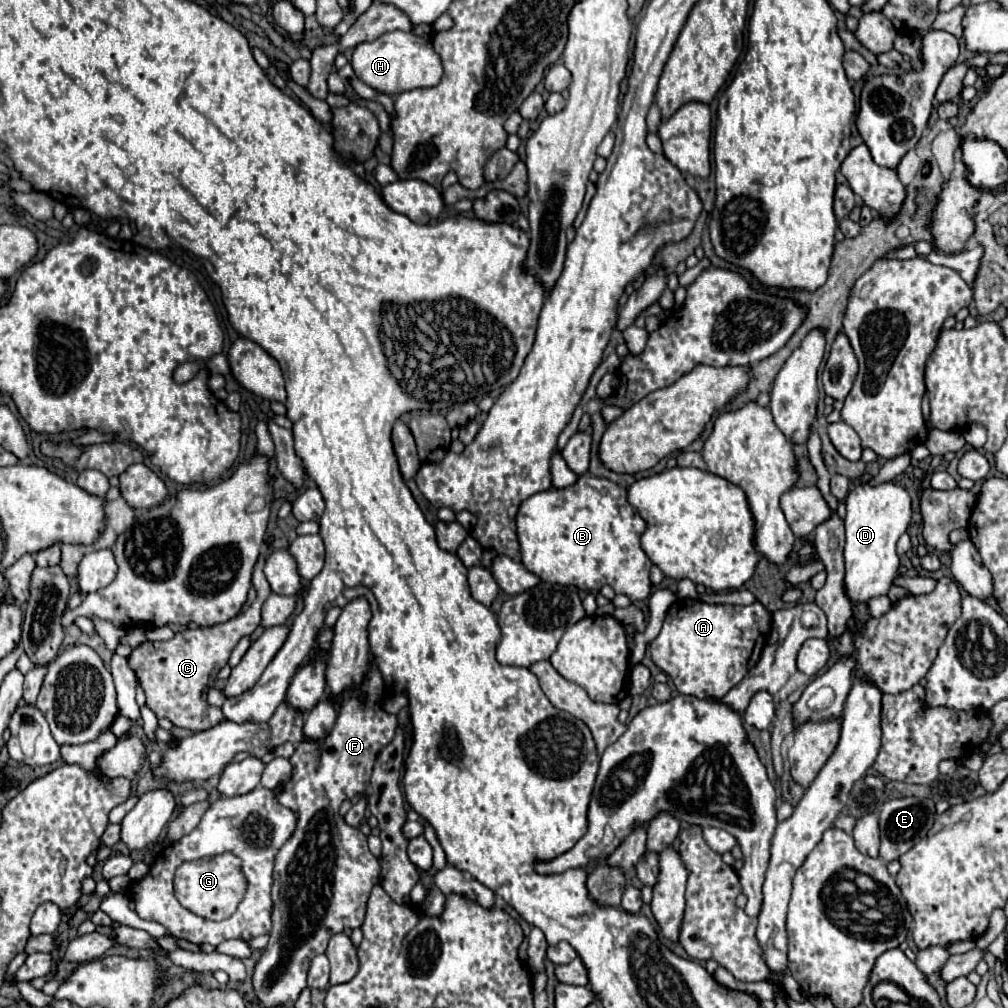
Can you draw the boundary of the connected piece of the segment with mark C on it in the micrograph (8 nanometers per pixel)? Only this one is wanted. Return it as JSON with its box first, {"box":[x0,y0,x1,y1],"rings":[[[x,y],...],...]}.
{"box":[127,553,271,733],"rings":[[[261,553],[252,573],[252,586],[257,592],[257,597],[235,619],[229,619],[227,623],[219,623],[209,629],[203,629],[203,627],[185,629],[177,633],[171,641],[147,641],[129,653],[127,663],[135,671],[135,677],[145,691],[147,707],[157,717],[165,717],[175,727],[183,727],[193,733],[207,731],[227,721],[219,707],[207,707],[205,691],[213,685],[219,669],[227,665],[231,649],[237,645],[237,641],[253,633],[261,621],[261,605],[271,594],[263,573],[265,559],[267,559],[267,553]]]}

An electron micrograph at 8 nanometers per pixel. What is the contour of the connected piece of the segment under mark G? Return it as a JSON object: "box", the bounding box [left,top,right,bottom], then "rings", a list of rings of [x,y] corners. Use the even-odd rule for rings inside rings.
{"box":[175,853,247,921],"rings":[[[223,853],[207,859],[185,861],[175,871],[175,897],[191,913],[209,919],[223,921],[231,917],[247,891],[247,877],[243,875],[243,861],[235,853]]]}

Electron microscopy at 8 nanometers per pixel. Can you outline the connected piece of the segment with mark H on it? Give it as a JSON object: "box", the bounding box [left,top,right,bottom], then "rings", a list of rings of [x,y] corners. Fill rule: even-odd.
{"box":[351,31,443,95],"rings":[[[391,31],[371,43],[361,43],[353,51],[351,67],[363,83],[367,83],[369,87],[385,95],[397,95],[403,91],[435,87],[443,75],[441,59],[435,53],[431,41],[405,31]]]}

